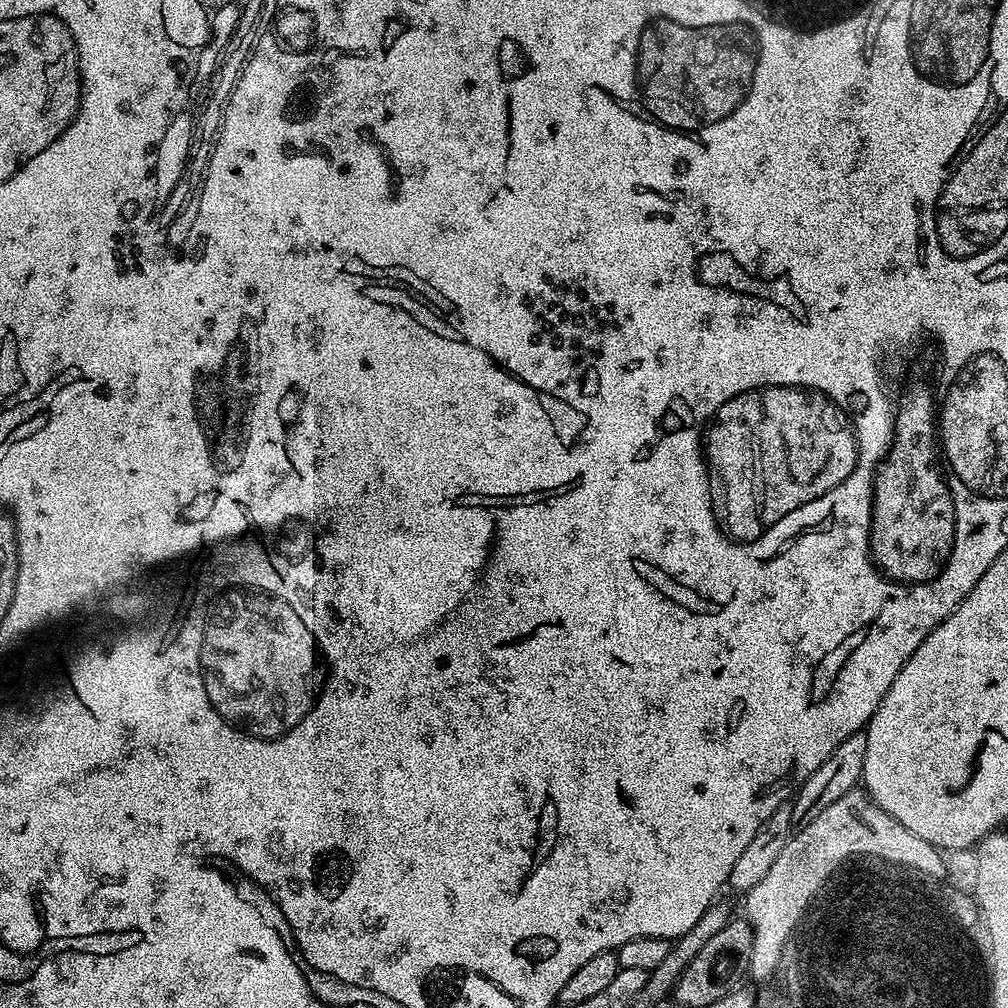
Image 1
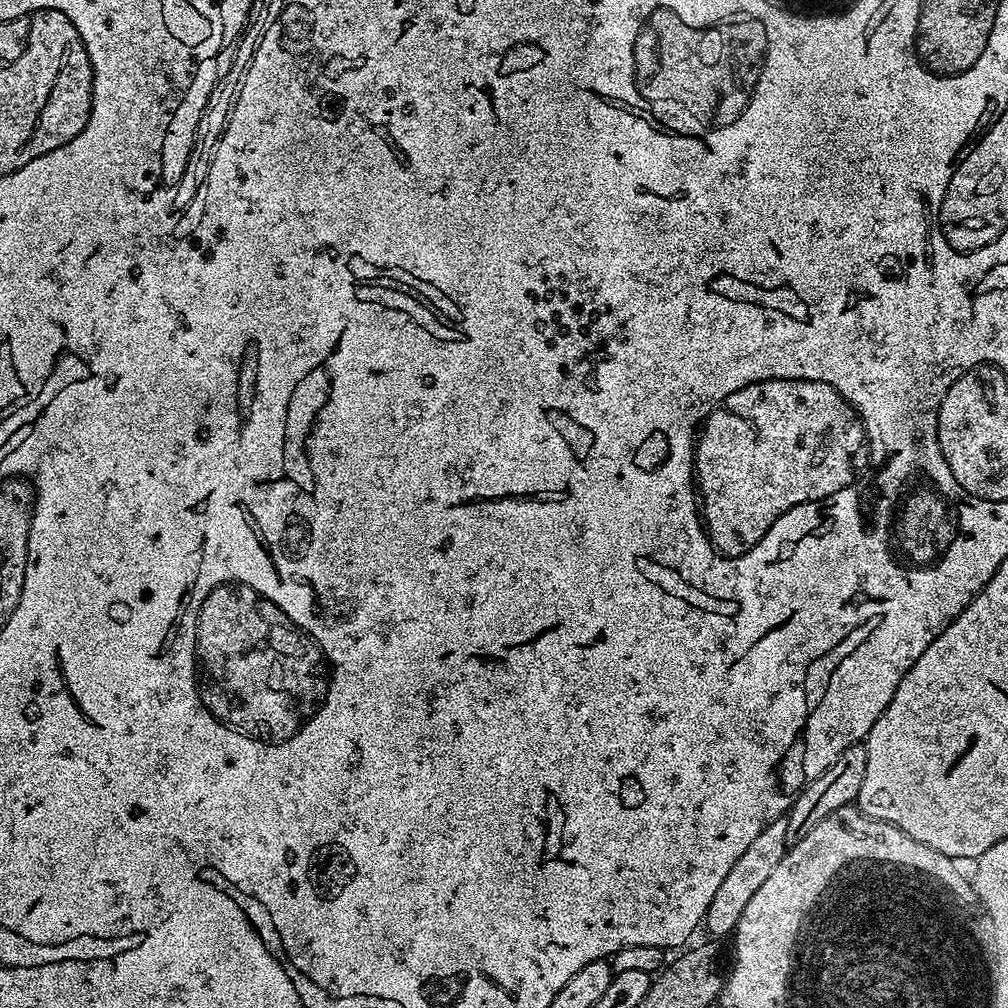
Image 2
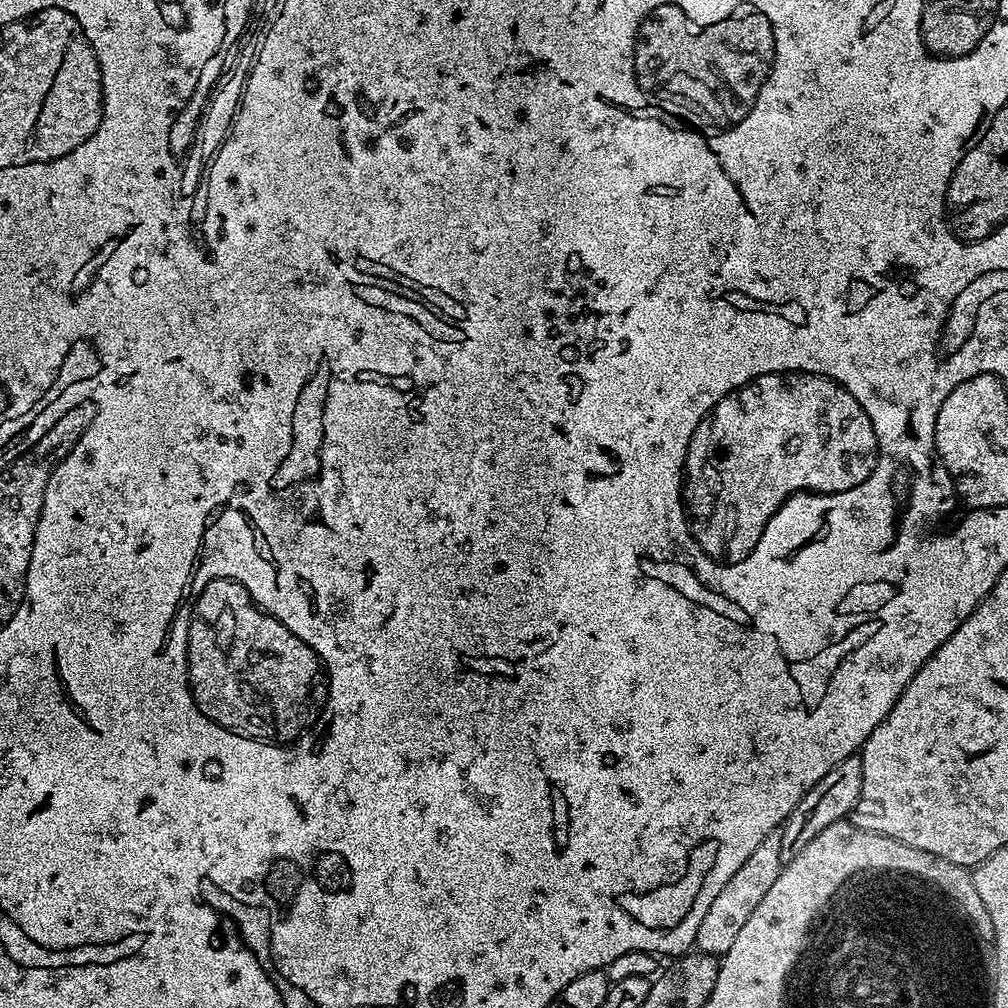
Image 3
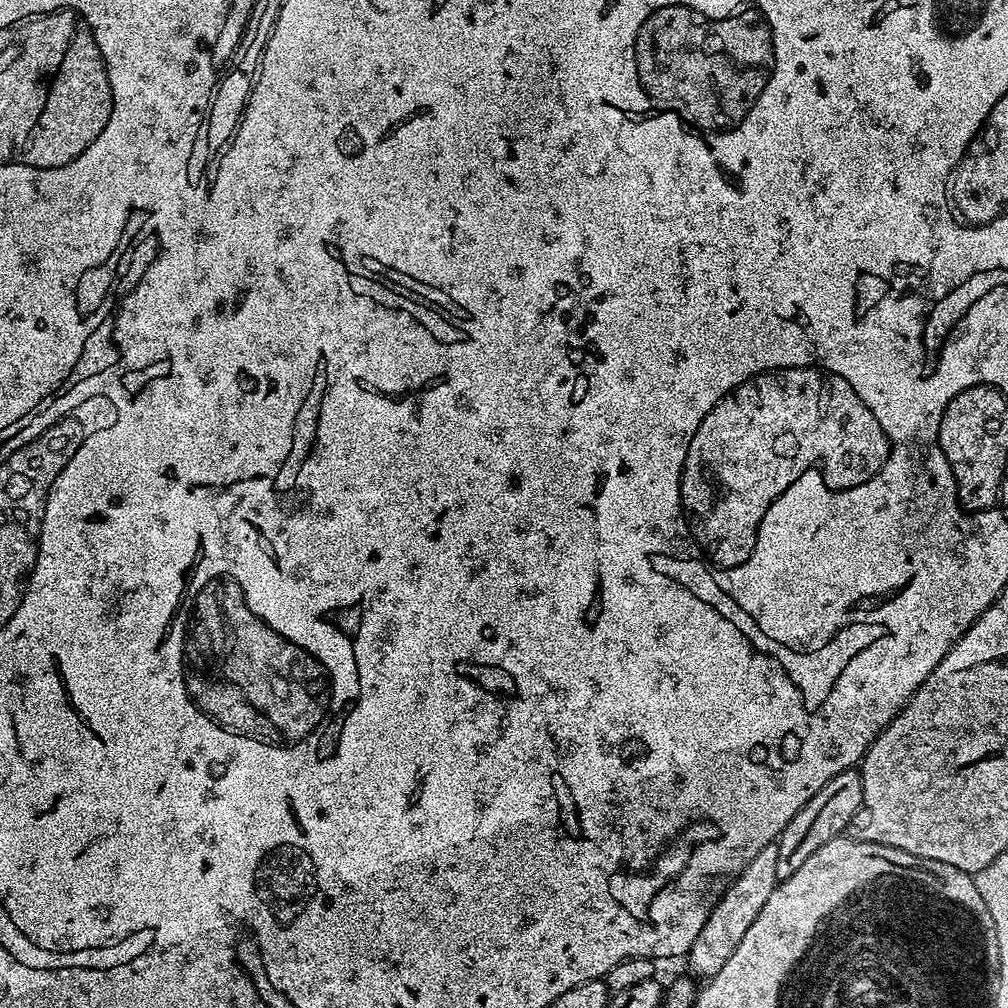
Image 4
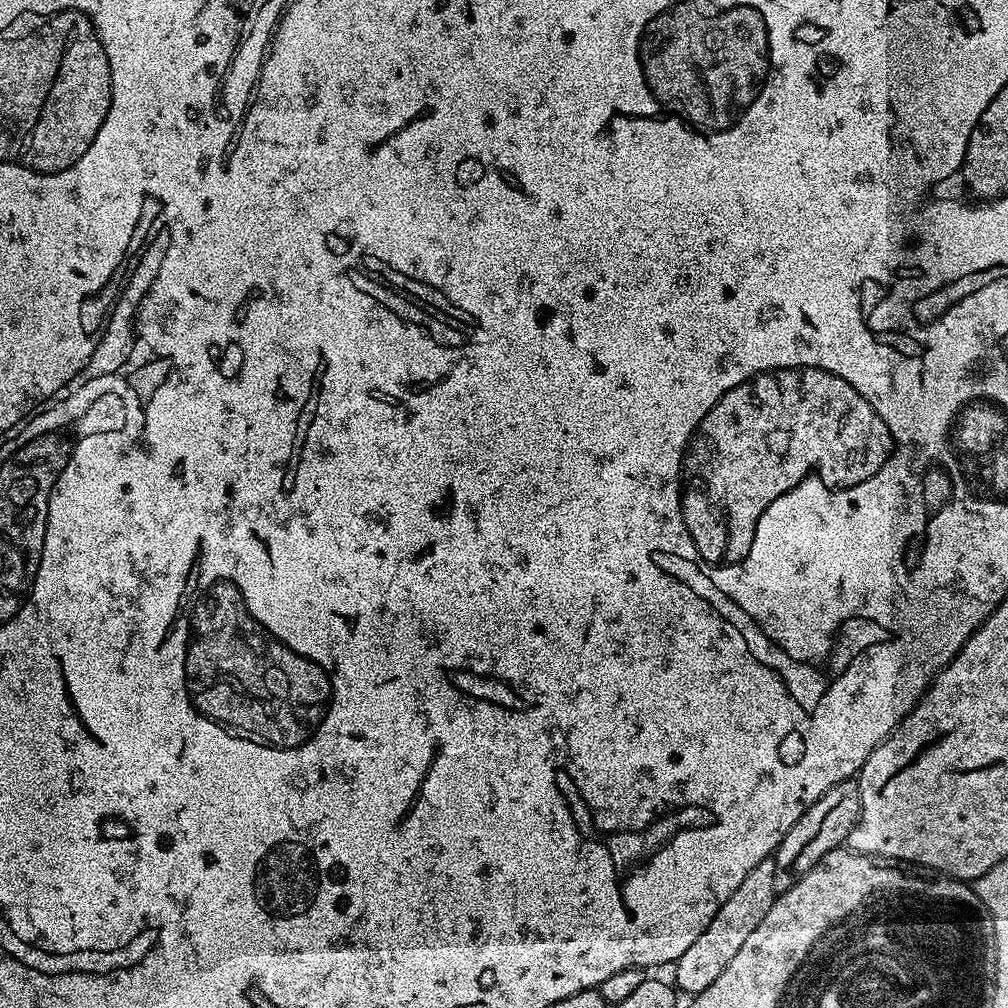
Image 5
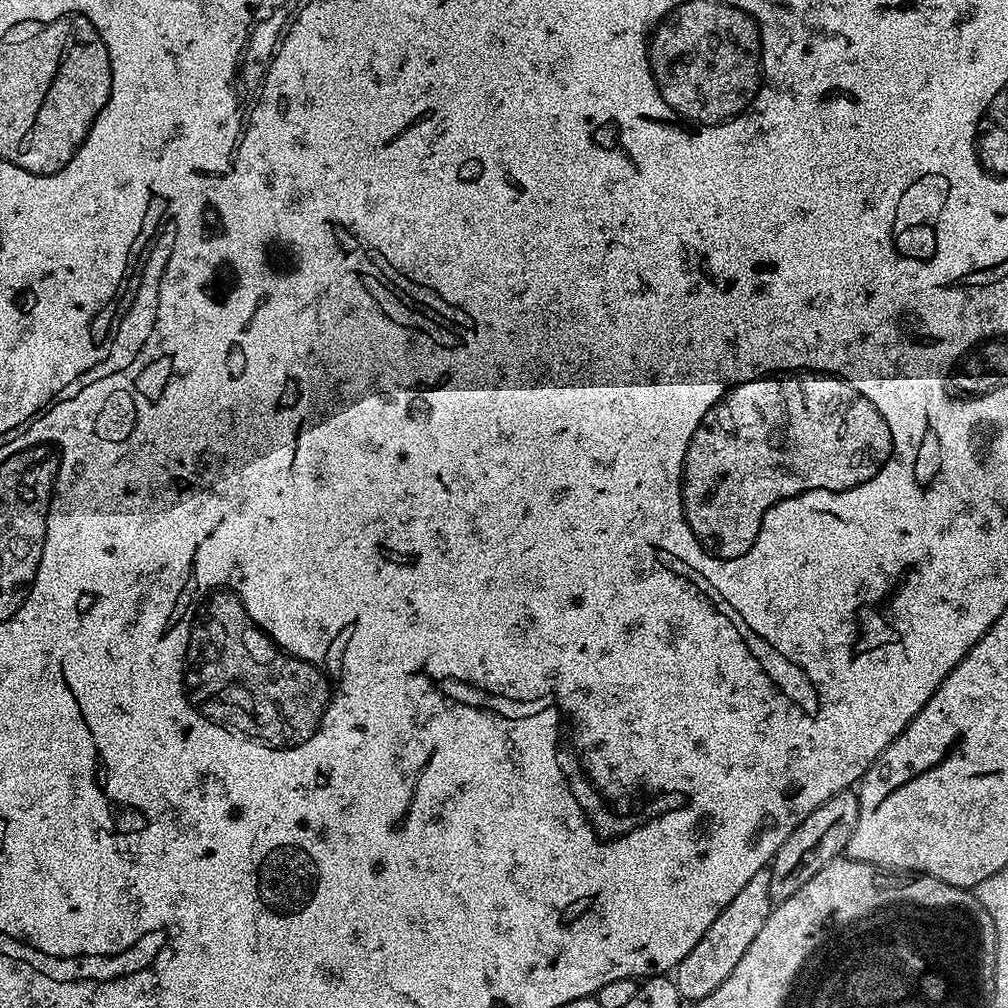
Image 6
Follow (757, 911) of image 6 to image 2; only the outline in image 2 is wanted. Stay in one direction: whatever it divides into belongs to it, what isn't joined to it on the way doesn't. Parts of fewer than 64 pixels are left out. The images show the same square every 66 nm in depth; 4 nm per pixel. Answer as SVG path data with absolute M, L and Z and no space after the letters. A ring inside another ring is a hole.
M787 815L779 816L774 822L764 827L762 834L758 834L758 838L750 842L750 846L746 846L742 858L734 862L730 874L726 874L722 886L718 886L718 894L714 894L714 902L710 902L706 910L703 923L705 929L709 928L716 936L724 936L727 932L728 935L735 933L739 919L743 910L749 905L750 898L761 889L762 882L769 878L770 873L777 868L778 862L782 862L782 858L788 853L790 845L786 838L787 825Z

